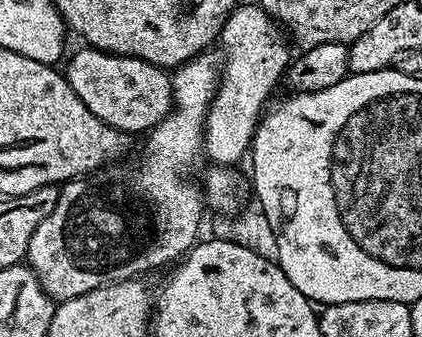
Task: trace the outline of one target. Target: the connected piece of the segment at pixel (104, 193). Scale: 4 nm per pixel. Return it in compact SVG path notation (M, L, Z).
M204 52L190 58L185 65L174 67L171 74L171 111L142 139L143 147L136 158L116 161L94 174L62 183L57 204L53 212L37 224L37 232L33 232L29 240L26 256L26 261L39 277L39 283L53 300L81 296L85 292L93 292L93 288L98 286L143 276L146 270L155 270L170 258L182 259L196 245L205 199L200 183L190 182L191 169L199 157L204 157L205 120L221 81L220 55L211 53Z

